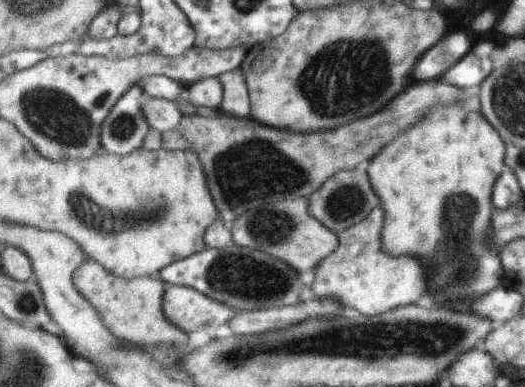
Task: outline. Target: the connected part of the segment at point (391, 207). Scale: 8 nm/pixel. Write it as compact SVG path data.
M462 101L456 103L450 103L450 105L434 105L432 109L428 110L428 113L422 115L422 119L410 126L406 130L401 131L390 139L379 153L373 155L366 165L367 172L371 177L373 188L379 193L381 197L382 206L386 212L385 226L383 229L383 240L385 241L385 250L398 255L417 255L417 258L421 258L424 255L428 255L432 259L432 269L434 271L432 277L429 280L434 281L434 289L442 287L442 291L438 291L438 295L432 295L436 297L436 303L426 303L431 307L436 308L448 308L449 310L456 310L458 312L470 312L469 303L472 298L476 298L480 294L490 293L494 288L507 284L505 281L504 266L501 262L500 252L495 252L489 245L487 237L492 231L491 229L491 215L495 205L493 204L493 189L495 181L502 175L502 172L506 168L505 155L507 152L506 142L502 139L502 136L498 133L498 130L491 124L491 121L487 120L487 117L481 110L466 111L466 105Z

